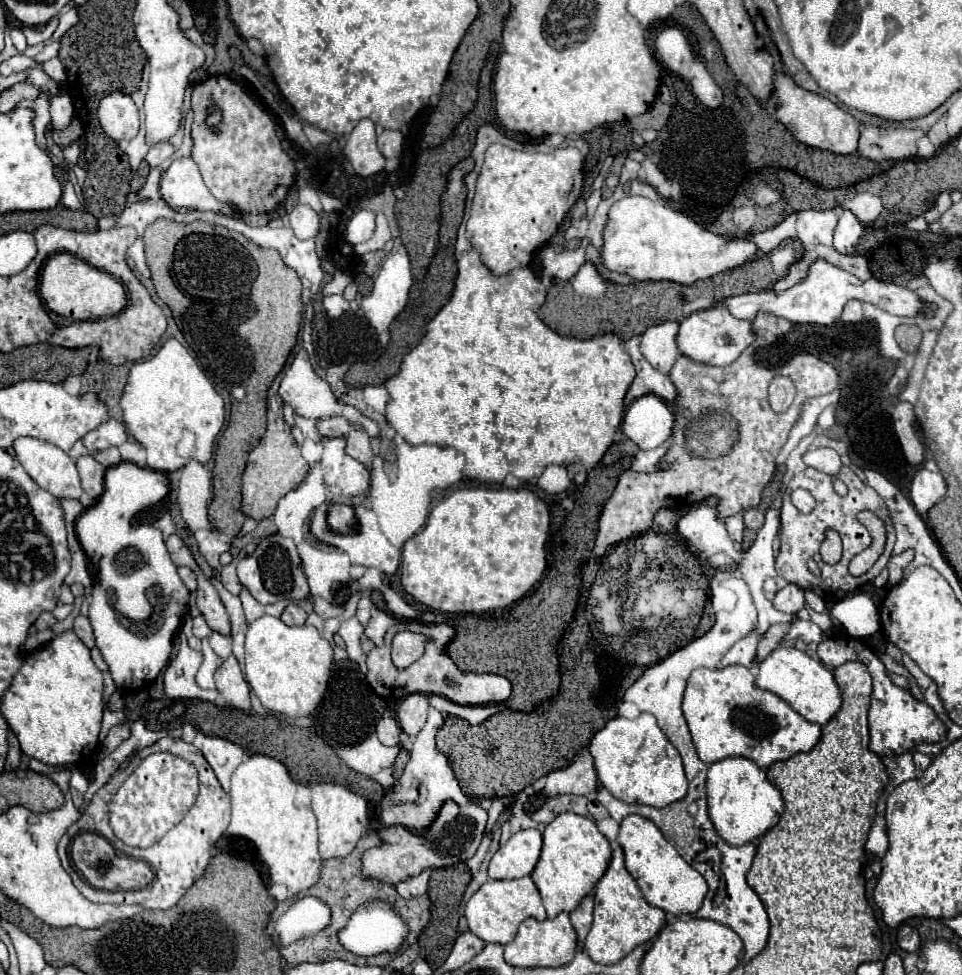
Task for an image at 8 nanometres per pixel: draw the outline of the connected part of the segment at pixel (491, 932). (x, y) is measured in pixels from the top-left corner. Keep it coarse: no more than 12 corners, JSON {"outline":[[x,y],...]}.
{"outline":[[531,876],[489,880],[467,902],[469,930],[509,944],[545,908]]}

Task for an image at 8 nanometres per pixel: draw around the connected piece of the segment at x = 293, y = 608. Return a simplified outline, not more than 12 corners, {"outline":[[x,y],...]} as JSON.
{"outline":[[289,604],[281,614],[287,626],[303,626],[307,612],[297,604]]}

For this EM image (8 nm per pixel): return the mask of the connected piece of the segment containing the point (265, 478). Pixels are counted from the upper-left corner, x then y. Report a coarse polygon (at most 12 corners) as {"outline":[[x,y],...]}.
{"outline":[[281,376],[267,392],[267,432],[243,472],[241,512],[269,518],[307,462],[283,420]]}

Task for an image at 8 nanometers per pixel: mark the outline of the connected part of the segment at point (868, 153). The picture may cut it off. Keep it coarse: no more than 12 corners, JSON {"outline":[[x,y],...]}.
{"outline":[[869,126],[859,156],[907,160],[917,154],[921,128]]}

